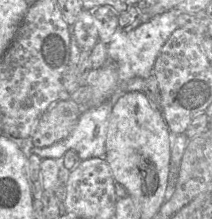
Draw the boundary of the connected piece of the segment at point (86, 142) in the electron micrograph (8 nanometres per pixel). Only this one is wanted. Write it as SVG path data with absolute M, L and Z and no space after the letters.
M116 90L109 100L105 101L104 103L102 103L97 107L92 107L83 111L79 117L79 121L76 127L67 138L49 147L33 146L33 148L31 148L31 152L39 156L41 159L51 158L54 160L58 160L62 159L64 154L68 150L72 149L77 152L81 160L86 160L96 157L104 158L109 118L115 102L121 95L123 94L117 94Z

